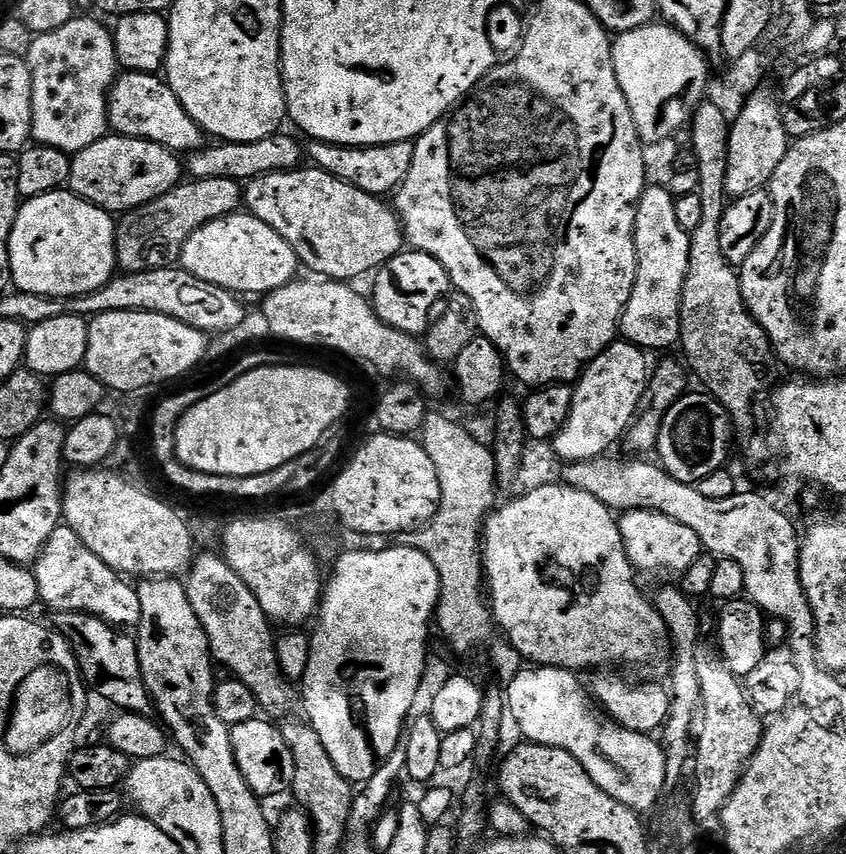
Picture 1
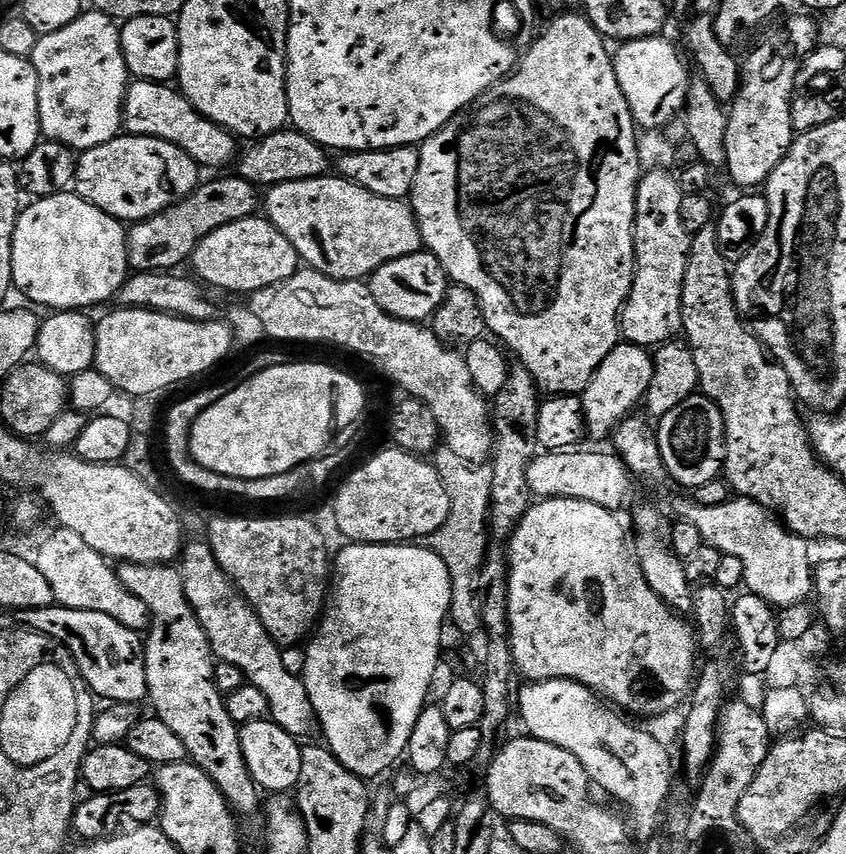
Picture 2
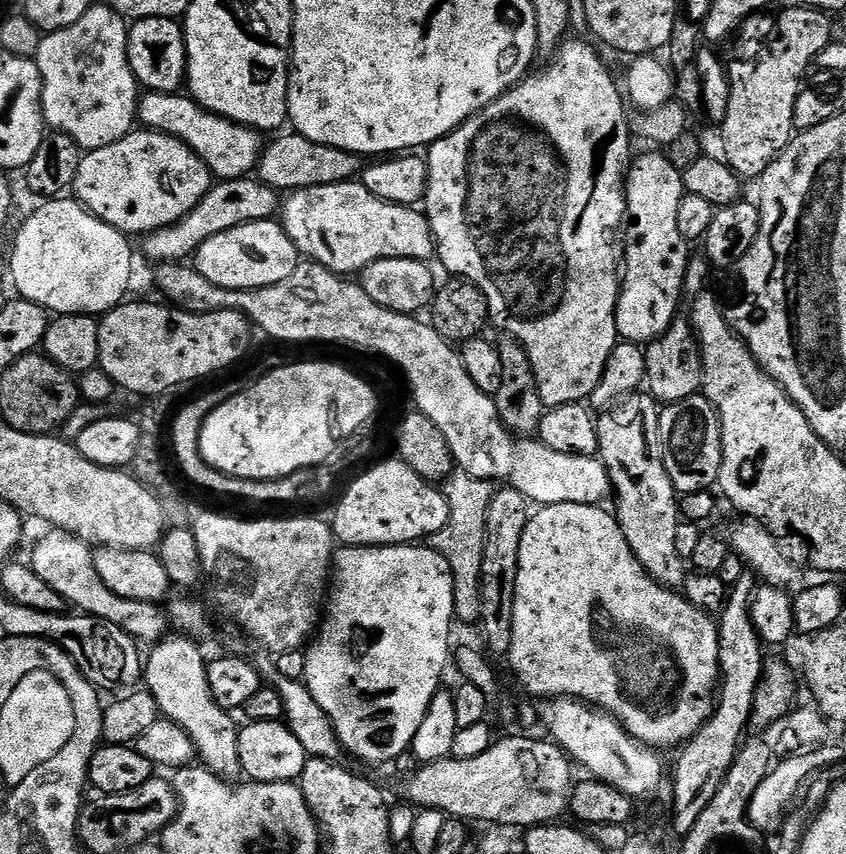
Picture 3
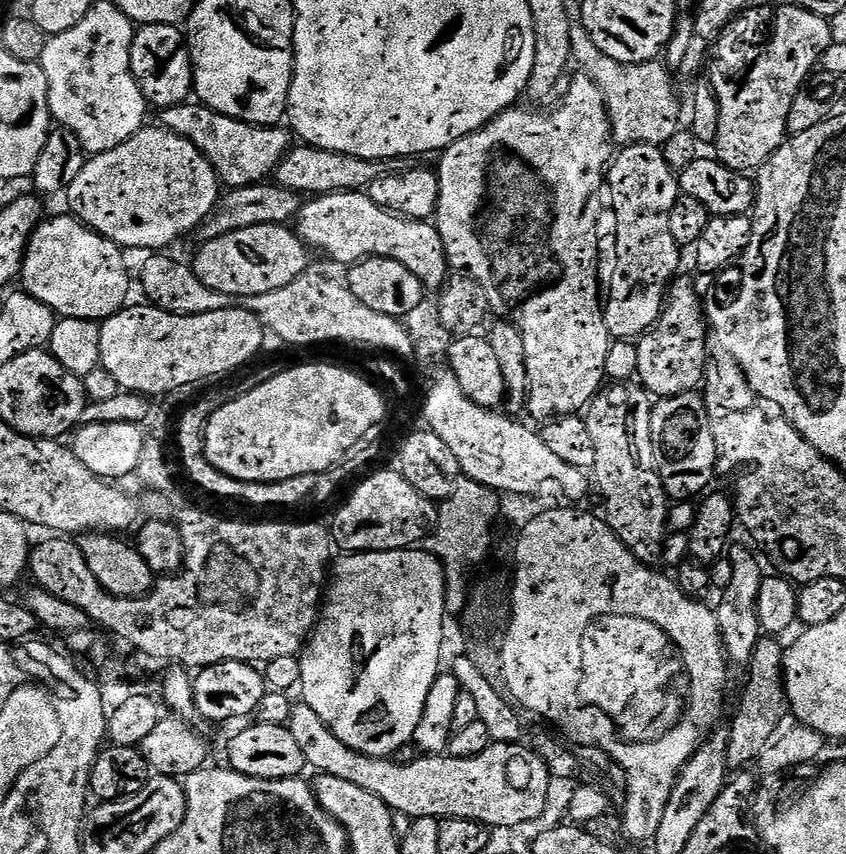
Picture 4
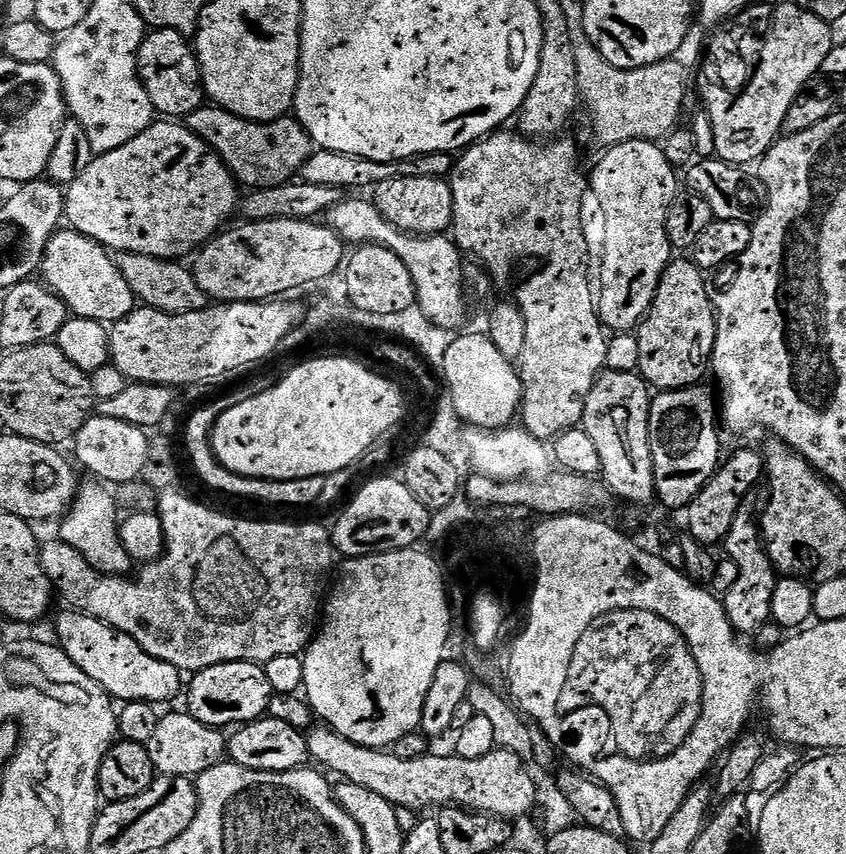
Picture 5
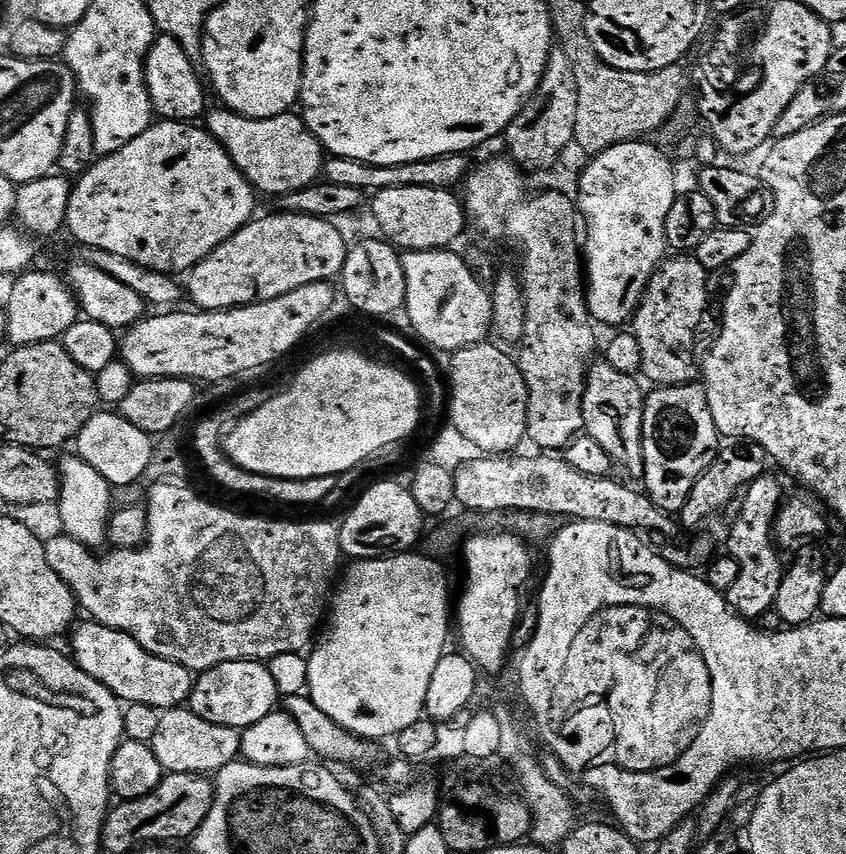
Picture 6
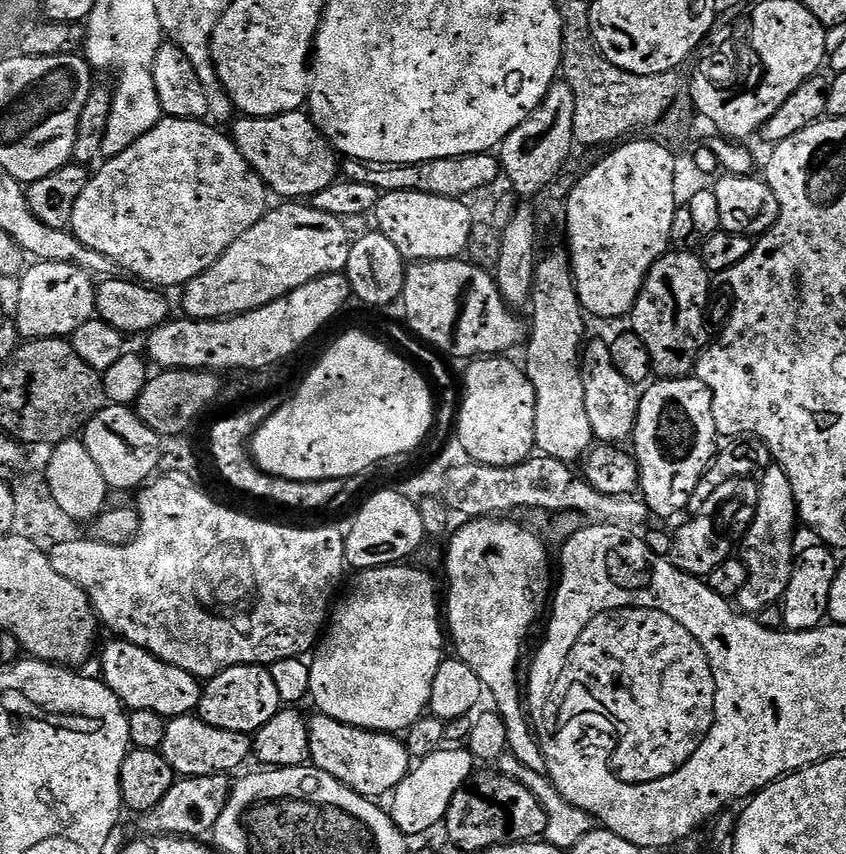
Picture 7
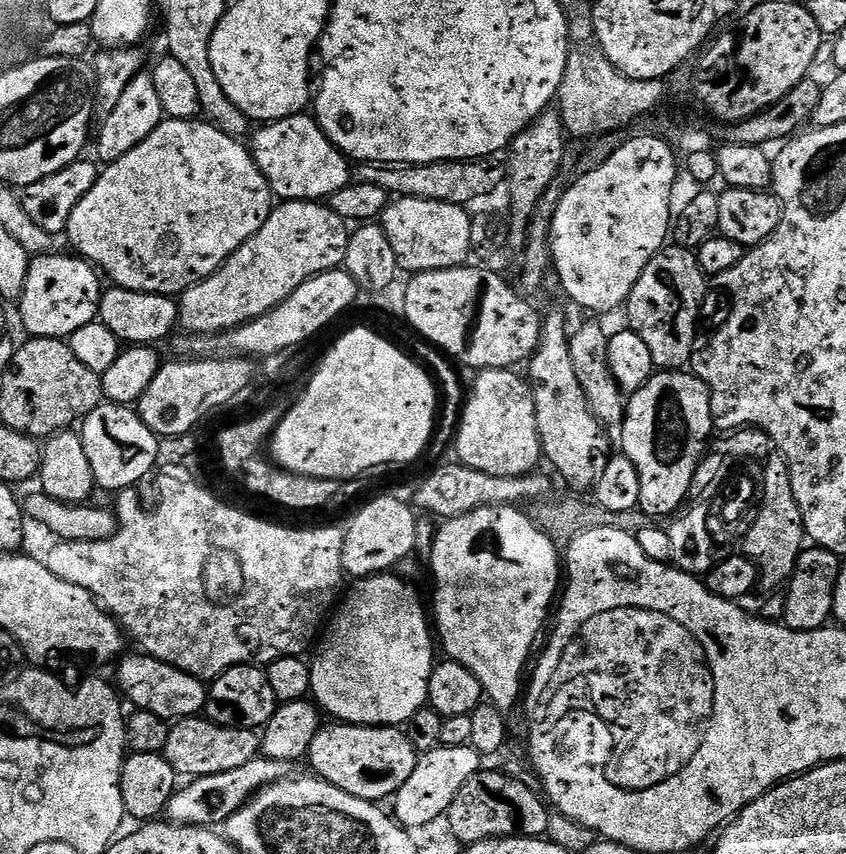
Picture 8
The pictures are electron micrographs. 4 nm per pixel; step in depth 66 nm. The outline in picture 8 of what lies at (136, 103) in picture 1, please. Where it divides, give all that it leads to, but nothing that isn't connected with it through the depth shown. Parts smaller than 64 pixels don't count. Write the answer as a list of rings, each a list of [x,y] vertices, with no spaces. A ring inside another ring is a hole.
[[[301,114],[273,120],[251,133],[250,151],[256,160],[258,170],[272,187],[273,197],[281,201],[310,200],[327,201],[329,196],[338,194],[347,184],[353,183],[354,168],[349,157],[330,142],[320,128],[320,123],[311,115]]]

